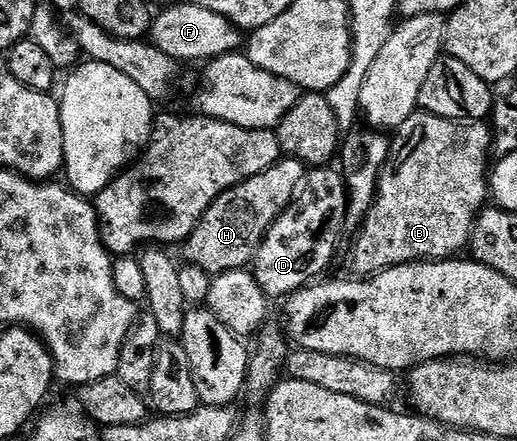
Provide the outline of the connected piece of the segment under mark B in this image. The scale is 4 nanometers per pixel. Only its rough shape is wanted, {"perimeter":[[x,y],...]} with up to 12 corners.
{"perimeter":[[417,110],[352,247],[360,277],[459,256],[487,122]]}

